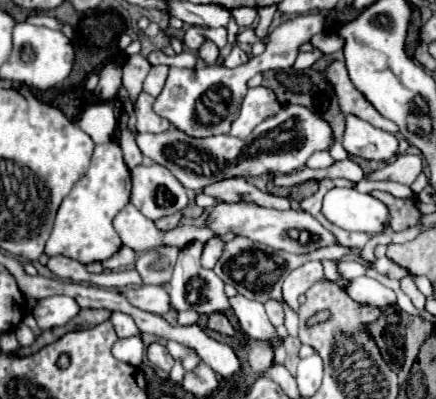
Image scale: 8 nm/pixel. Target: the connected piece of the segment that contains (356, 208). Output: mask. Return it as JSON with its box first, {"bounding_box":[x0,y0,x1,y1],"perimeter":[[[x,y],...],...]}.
{"bounding_box":[321,187,387,233],"perimeter":[[[335,187],[323,197],[321,213],[345,231],[381,233],[387,227],[387,209],[375,197],[349,187]]]}

